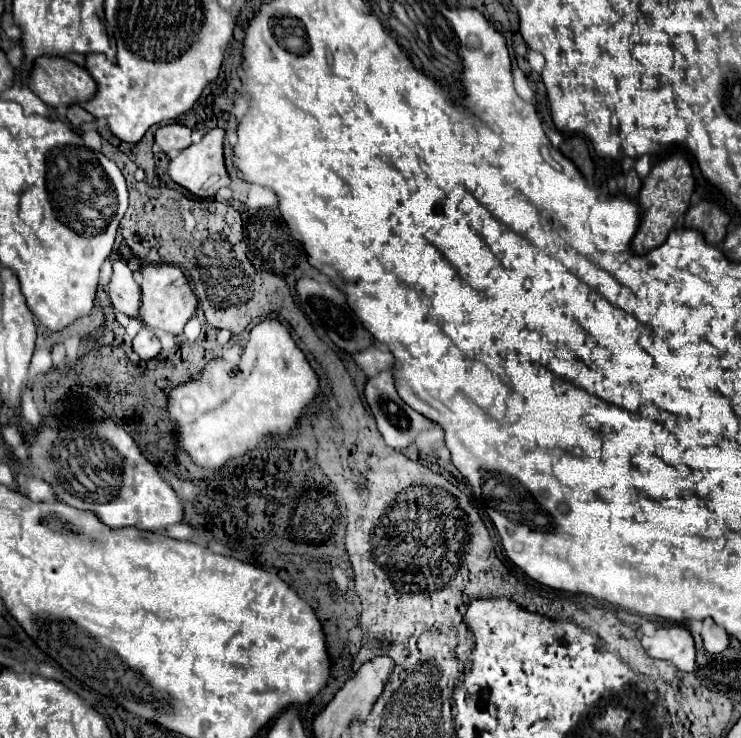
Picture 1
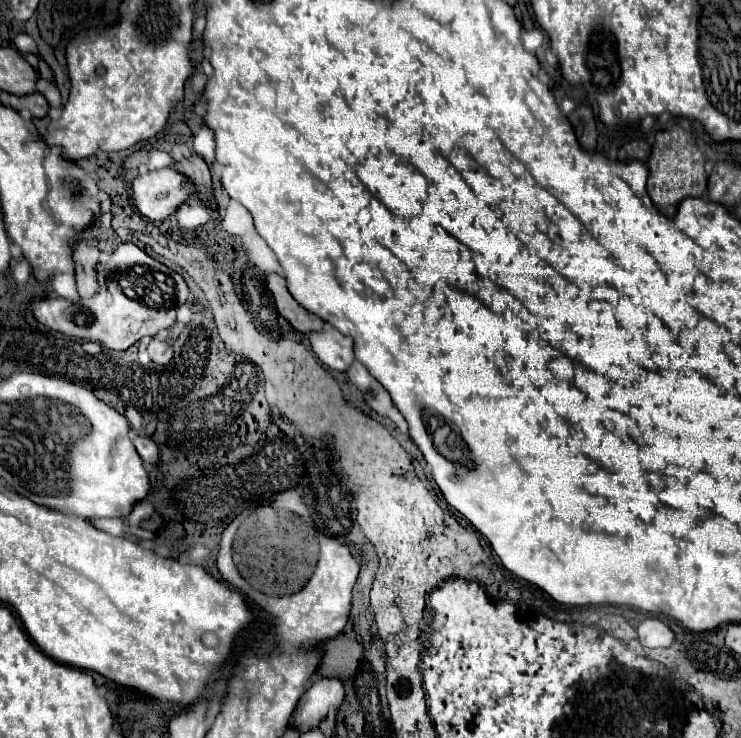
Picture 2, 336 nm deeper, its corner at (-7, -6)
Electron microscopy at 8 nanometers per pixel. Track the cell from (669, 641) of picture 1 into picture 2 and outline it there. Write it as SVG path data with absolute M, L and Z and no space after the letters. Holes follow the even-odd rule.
M657 617L643 619L637 627L637 633L639 633L639 641L651 649L659 649L659 647L667 649L675 643L675 633Z

